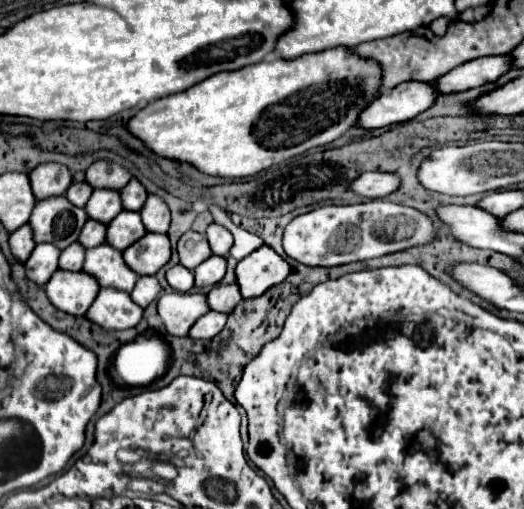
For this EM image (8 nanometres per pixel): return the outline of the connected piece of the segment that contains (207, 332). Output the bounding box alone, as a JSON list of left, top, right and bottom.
[188,312,226,340]

